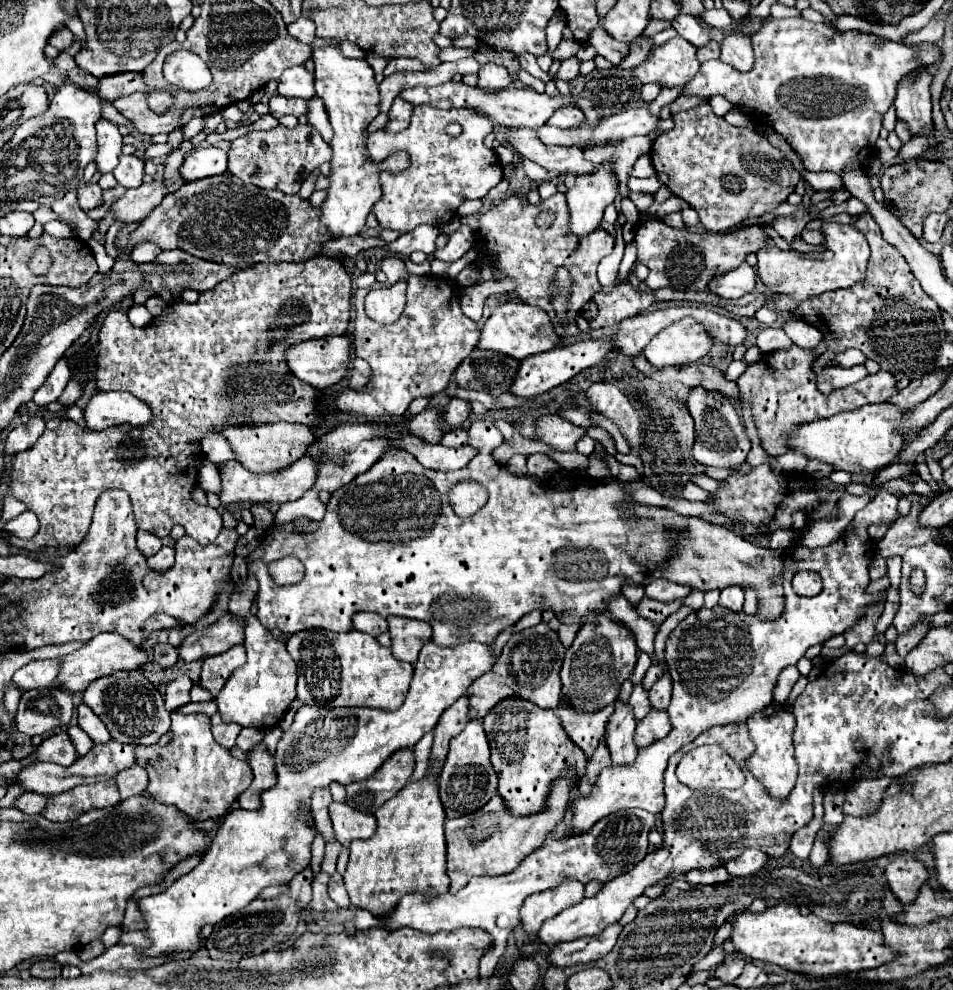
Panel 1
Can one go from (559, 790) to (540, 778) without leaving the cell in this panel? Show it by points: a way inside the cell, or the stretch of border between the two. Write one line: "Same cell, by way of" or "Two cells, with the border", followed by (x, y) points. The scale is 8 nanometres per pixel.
Two cells, with the border (539, 810), (545, 805), (546, 793), (548, 793), (549, 786), (552, 784), (554, 777), (562, 776), (562, 773), (567, 768), (572, 768), (578, 779)

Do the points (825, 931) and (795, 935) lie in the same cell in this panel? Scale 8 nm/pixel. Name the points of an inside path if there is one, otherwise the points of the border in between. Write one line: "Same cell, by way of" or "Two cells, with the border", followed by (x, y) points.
Same cell, by way of (810, 936)

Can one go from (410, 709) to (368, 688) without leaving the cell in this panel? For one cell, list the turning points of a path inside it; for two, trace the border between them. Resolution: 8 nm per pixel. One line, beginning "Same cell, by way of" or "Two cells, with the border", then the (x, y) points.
Two cells, with the border (305, 705), (328, 709), (334, 707), (371, 707), (386, 711), (398, 710), (405, 701), (409, 691), (410, 683), (414, 676), (414, 665)

